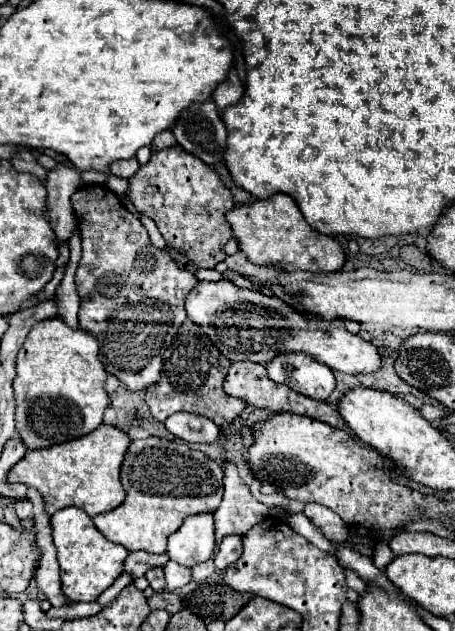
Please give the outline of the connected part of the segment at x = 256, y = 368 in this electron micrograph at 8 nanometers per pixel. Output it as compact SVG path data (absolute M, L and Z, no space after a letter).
M232 362L230 370L228 370L228 376L224 380L224 392L228 396L234 396L234 398L240 398L244 400L246 404L250 406L256 406L256 408L266 408L270 414L280 414L280 412L290 412L290 414L300 414L300 416L308 416L308 418L314 418L314 420L320 420L324 424L330 424L338 430L344 430L348 434L352 434L350 426L342 420L342 416L338 414L338 410L334 406L330 406L328 402L318 402L318 400L312 400L308 396L302 396L298 392L294 392L292 388L288 388L286 384L276 384L268 378L268 372L266 372L266 366L262 364L254 364L254 362Z

